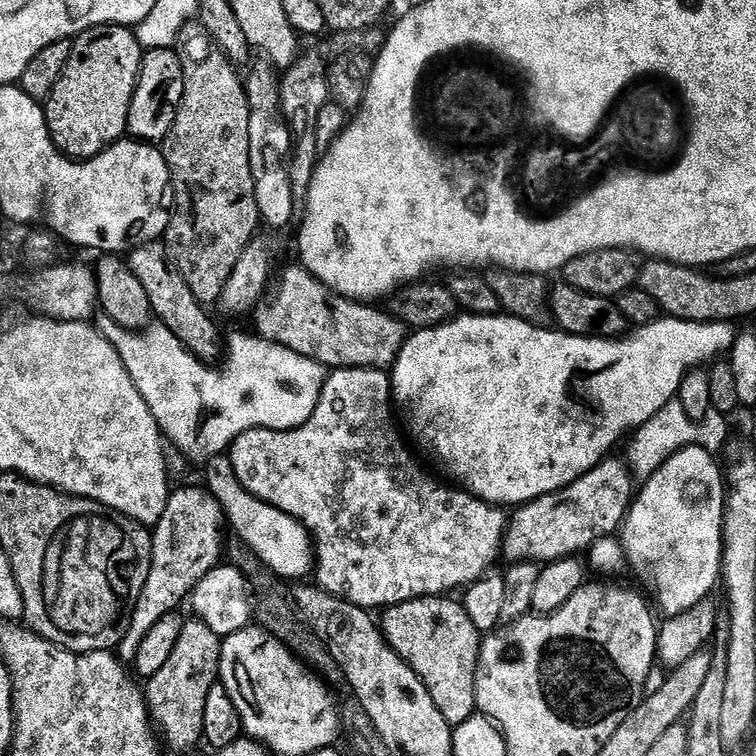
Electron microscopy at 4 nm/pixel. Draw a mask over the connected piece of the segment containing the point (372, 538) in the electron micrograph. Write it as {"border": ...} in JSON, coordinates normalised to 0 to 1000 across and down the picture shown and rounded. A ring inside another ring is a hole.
{"border":[[[507,485],[447,487],[433,493],[429,515],[423,519],[423,532],[415,542],[413,554],[405,557],[398,566],[384,567],[382,571],[364,571],[356,566],[332,566],[329,571],[321,571],[304,594],[307,615],[315,620],[323,642],[337,656],[351,661],[354,667],[361,667],[368,675],[384,680],[399,693],[407,688],[407,614],[448,615],[450,598],[455,598],[455,587],[471,587],[471,624],[451,624],[448,628],[438,628],[439,635],[423,635],[423,661],[429,661],[429,667],[423,667],[423,698],[429,698],[429,709],[423,709],[423,713],[415,717],[415,763],[418,762],[417,771],[437,786],[442,786],[468,802],[488,807],[507,807],[538,794],[550,794],[554,788],[598,786],[602,784],[598,783],[602,778],[610,776],[608,779],[612,779],[634,767],[649,753],[646,750],[655,743],[656,735],[659,741],[663,734],[664,716],[669,708],[669,680],[667,685],[668,673],[665,671],[636,661],[634,656],[612,644],[597,646],[595,642],[575,635],[556,615],[554,606],[540,594],[540,587],[534,583],[528,563],[524,562],[524,545],[519,541],[519,534],[521,536],[519,500]]]}

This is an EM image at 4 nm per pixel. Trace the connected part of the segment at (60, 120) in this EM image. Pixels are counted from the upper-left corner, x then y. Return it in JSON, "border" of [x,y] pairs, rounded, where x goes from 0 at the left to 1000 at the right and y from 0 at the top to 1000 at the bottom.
{"border":[[[136,32],[134,37],[123,37],[115,42],[110,42],[99,49],[98,57],[94,60],[95,79],[87,89],[85,95],[77,103],[77,108],[70,114],[67,124],[63,126],[61,134],[61,147],[63,156],[63,171],[69,173],[69,184],[78,196],[79,201],[91,206],[102,213],[108,213],[112,209],[120,209],[131,205],[132,201],[138,201],[153,187],[168,176],[169,172],[169,152],[175,144],[175,127],[180,123],[180,111],[185,107],[185,90],[190,86],[190,71],[193,65],[185,58],[184,52],[180,48],[179,41],[173,36],[163,32]]]}

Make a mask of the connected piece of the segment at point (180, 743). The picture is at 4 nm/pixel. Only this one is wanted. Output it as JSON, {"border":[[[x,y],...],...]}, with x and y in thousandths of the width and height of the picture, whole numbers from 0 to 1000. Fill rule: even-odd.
{"border":[[[249,817],[243,821],[243,832],[220,881],[209,886],[209,892],[198,896],[193,905],[196,939],[201,943],[201,956],[214,975],[218,991],[228,995],[249,995],[259,983],[266,983],[270,971],[270,951],[272,950],[274,926],[280,910],[287,909],[291,899],[291,856],[294,843],[267,824],[262,817]]]}

